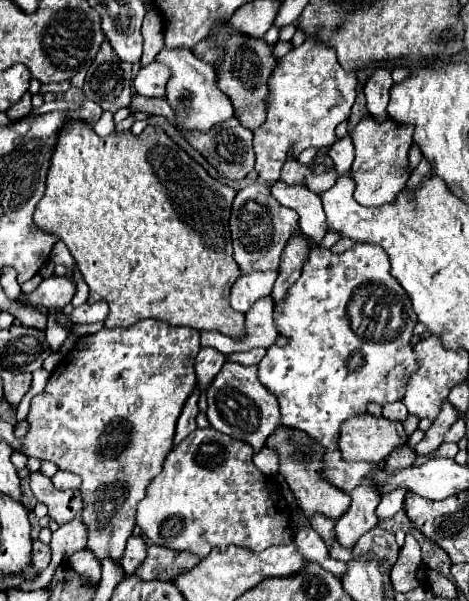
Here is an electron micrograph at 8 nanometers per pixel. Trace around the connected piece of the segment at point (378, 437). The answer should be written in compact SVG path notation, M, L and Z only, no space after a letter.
M357 415L341 427L339 451L345 461L381 463L405 443L407 433L399 421L389 423L385 417Z

